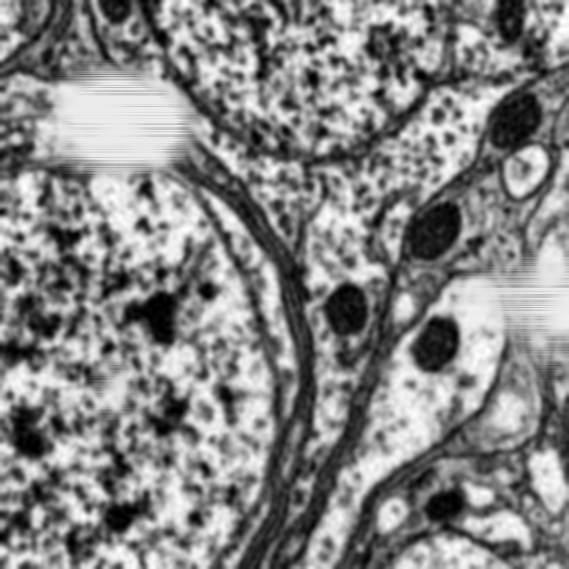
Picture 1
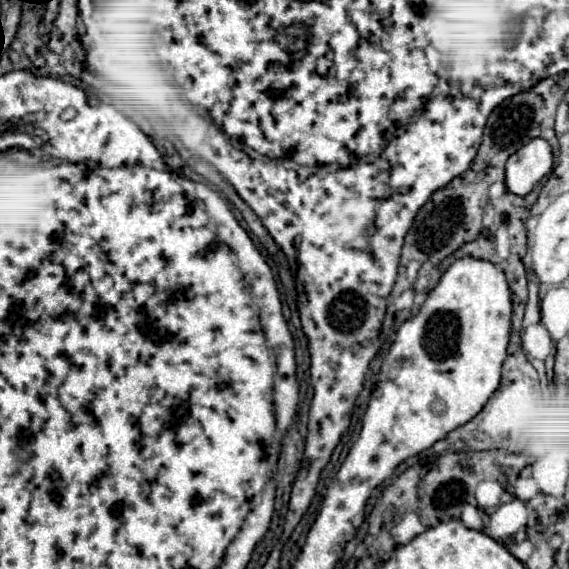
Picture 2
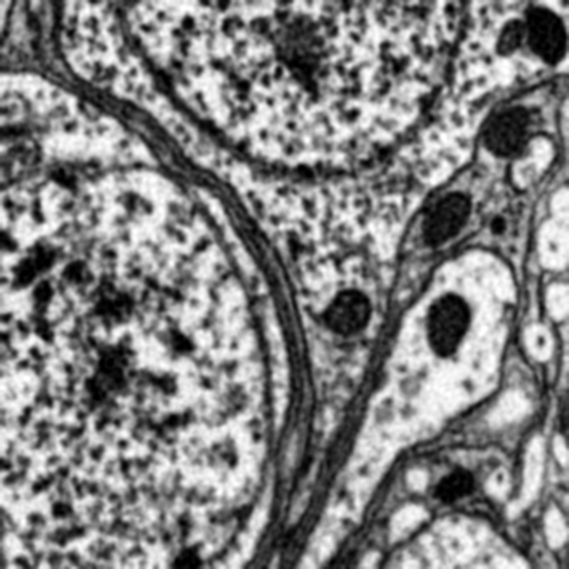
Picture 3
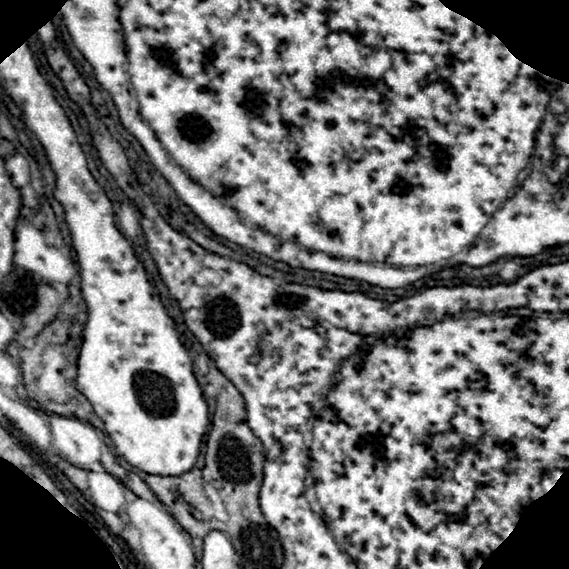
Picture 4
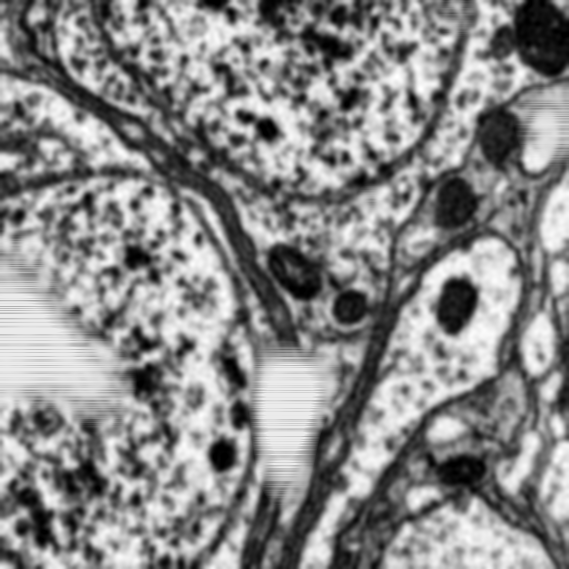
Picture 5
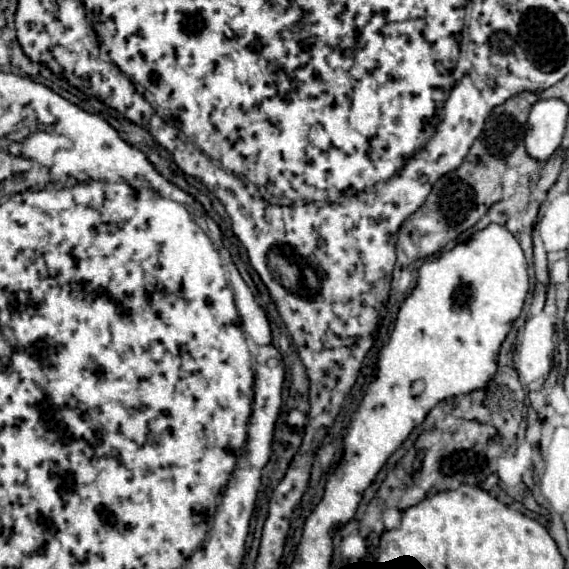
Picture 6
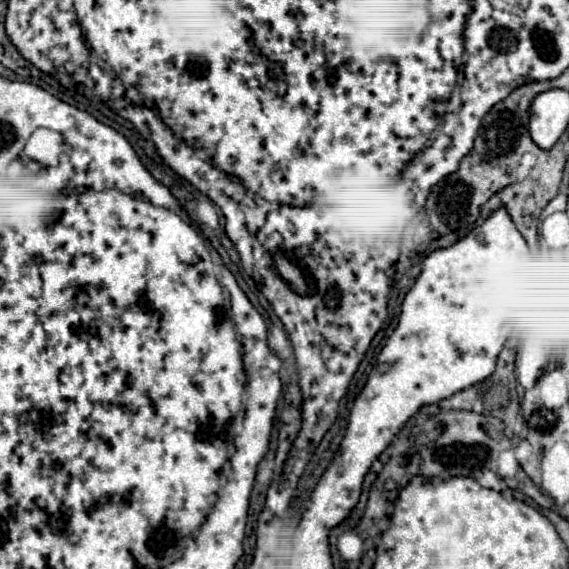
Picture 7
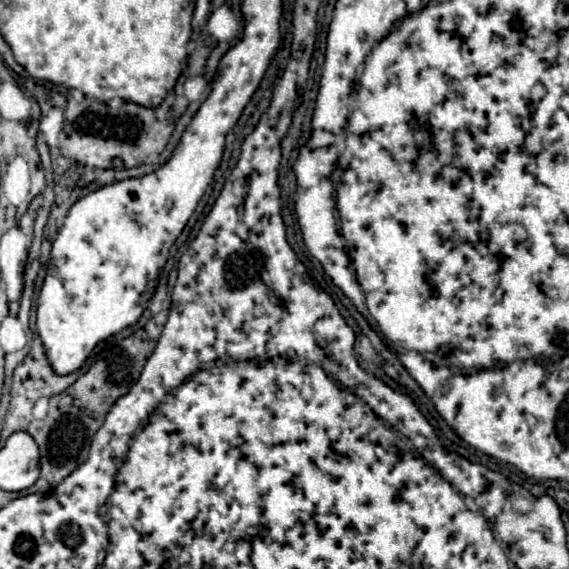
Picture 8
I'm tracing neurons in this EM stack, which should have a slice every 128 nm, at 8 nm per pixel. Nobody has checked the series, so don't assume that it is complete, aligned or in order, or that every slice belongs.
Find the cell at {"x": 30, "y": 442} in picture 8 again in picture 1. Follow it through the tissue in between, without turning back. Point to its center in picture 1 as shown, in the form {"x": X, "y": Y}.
{"x": 524, "y": 172}

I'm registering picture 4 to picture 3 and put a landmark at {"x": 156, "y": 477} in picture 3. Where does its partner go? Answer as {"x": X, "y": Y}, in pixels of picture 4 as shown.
{"x": 220, "y": 62}

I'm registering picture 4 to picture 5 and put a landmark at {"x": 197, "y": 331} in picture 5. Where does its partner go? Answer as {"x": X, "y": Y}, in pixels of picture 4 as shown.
{"x": 305, "y": 188}

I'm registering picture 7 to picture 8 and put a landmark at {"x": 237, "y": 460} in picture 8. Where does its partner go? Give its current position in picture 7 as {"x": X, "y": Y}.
{"x": 334, "y": 109}

